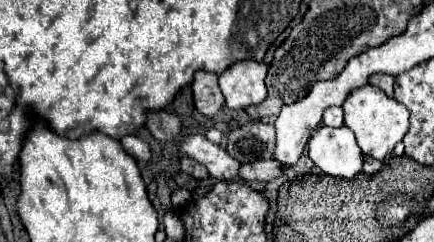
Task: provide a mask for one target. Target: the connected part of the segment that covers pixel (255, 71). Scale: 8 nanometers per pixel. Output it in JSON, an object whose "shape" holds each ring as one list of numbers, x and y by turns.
{"shape":[[240,61,220,73,220,89,226,99,226,107,232,111,258,105,266,99,266,77,268,65,258,61]]}

